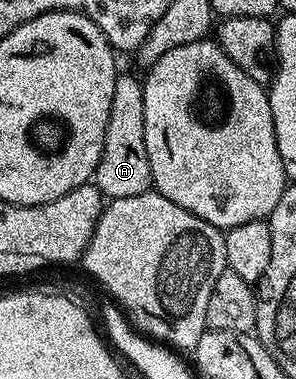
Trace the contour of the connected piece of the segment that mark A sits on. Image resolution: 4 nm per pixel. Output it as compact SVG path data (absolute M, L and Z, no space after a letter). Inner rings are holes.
M120 72L113 87L113 103L109 103L109 123L105 127L105 143L101 151L101 159L95 168L93 184L99 188L104 198L116 201L129 199L129 195L141 195L152 188L149 155L145 151L145 99L143 98L143 82L137 76Z

